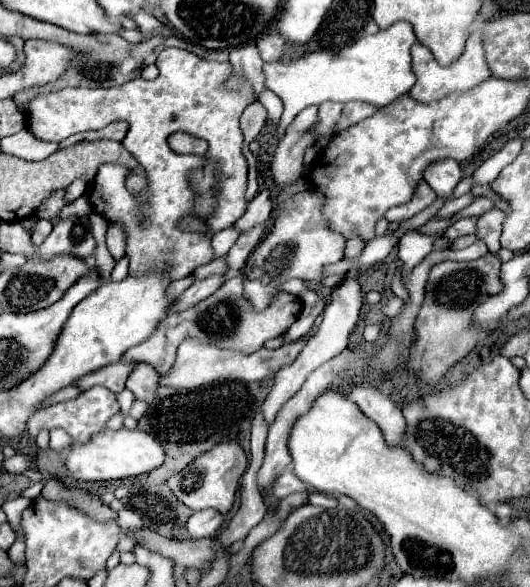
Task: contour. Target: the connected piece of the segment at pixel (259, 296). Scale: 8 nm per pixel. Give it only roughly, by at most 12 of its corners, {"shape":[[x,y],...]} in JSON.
{"shape":[[301,191],[243,267],[253,309],[289,279],[321,281],[345,237],[321,215],[323,195]]}

